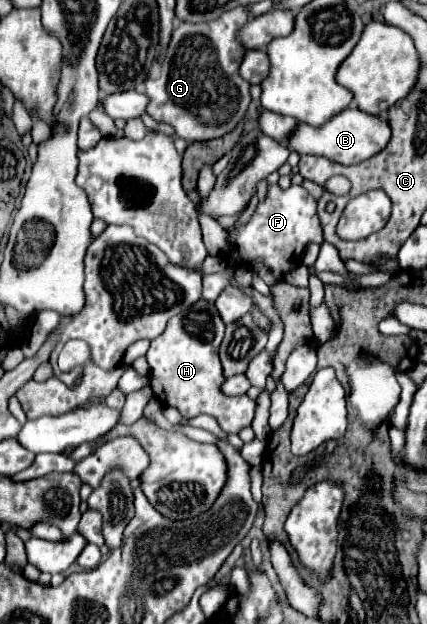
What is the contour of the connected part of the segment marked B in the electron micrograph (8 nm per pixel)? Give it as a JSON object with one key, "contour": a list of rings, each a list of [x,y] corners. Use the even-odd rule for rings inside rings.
{"contour":[[[347,107],[341,113],[337,113],[335,117],[331,117],[327,123],[323,123],[321,127],[311,127],[311,125],[299,123],[291,131],[291,135],[283,141],[283,145],[289,151],[295,151],[299,155],[319,155],[319,157],[327,157],[341,165],[355,165],[355,163],[361,163],[367,157],[373,157],[375,153],[379,153],[379,149],[383,149],[383,145],[387,145],[387,141],[389,141],[389,129],[387,129],[387,121],[383,121],[383,117],[367,115],[355,107]]]}

